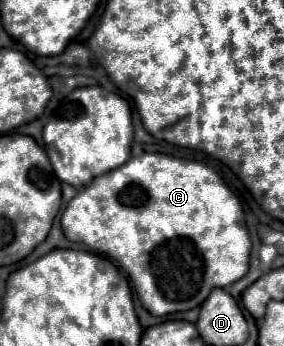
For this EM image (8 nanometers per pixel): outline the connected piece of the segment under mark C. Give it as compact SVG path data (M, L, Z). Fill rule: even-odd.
M143 153L139 157L129 159L129 163L125 163L125 167L117 167L117 169L93 179L87 187L83 187L69 201L69 205L67 205L67 209L63 211L63 217L61 217L61 227L63 227L63 233L65 233L65 237L69 241L85 243L93 251L109 255L111 259L115 259L127 271L127 275L133 281L133 287L137 291L137 297L139 297L141 305L151 315L169 315L169 313L193 309L193 307L201 305L207 299L211 289L227 287L227 285L239 281L249 271L249 255L251 255L251 239L249 239L249 231L247 231L247 227L243 223L245 223L245 217L243 217L243 209L241 209L239 199L233 195L233 191L225 185L225 181L209 165L205 165L203 161L171 157L171 155L165 155L165 153Z

